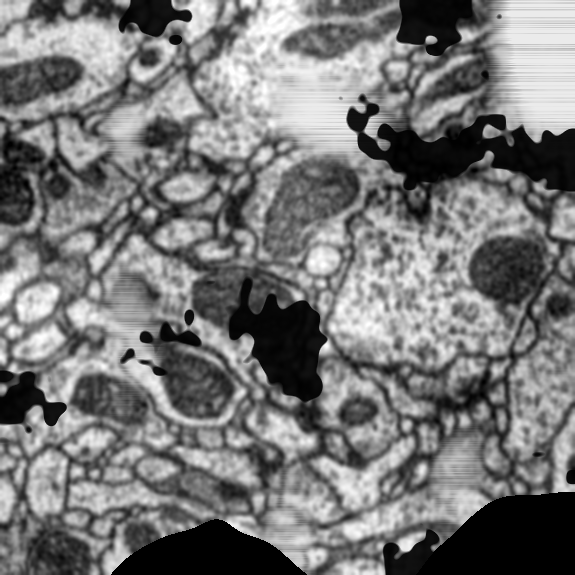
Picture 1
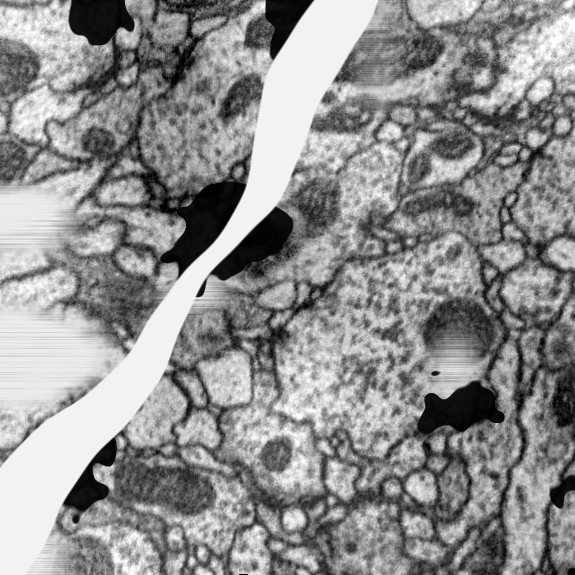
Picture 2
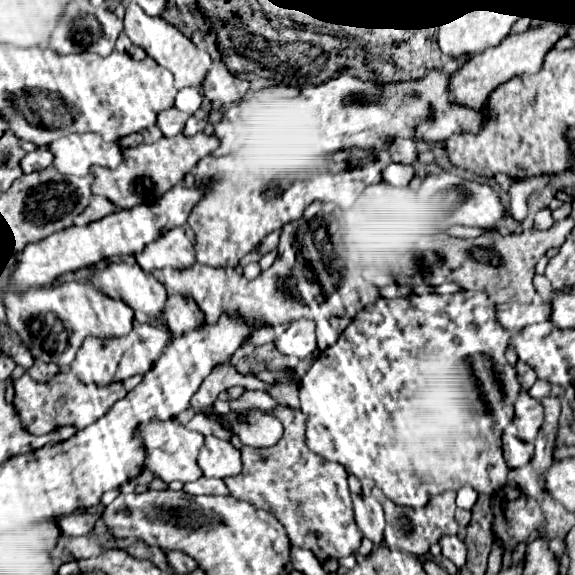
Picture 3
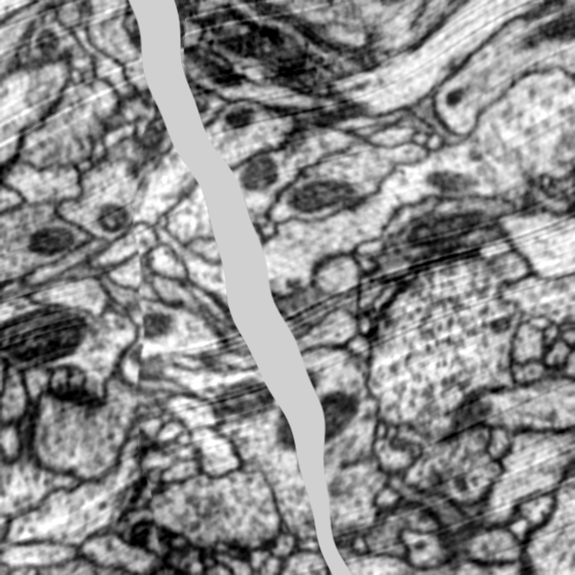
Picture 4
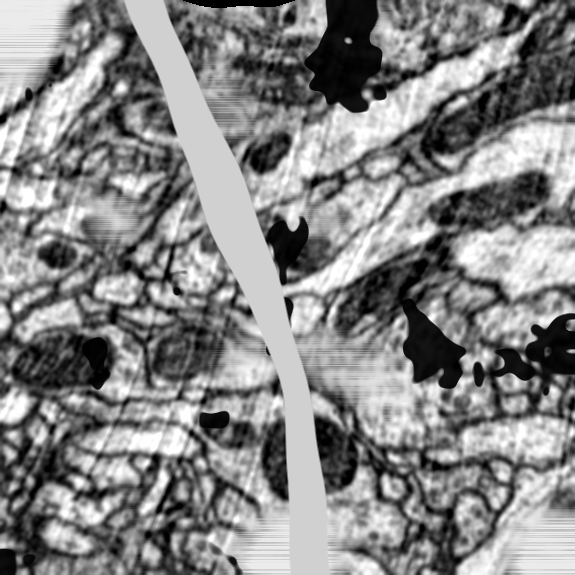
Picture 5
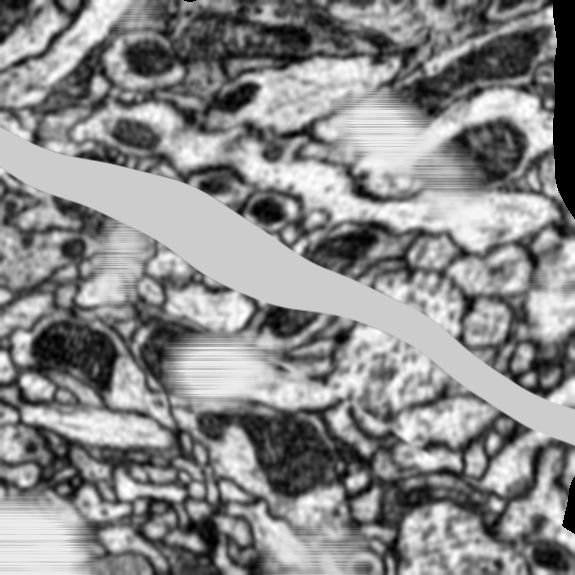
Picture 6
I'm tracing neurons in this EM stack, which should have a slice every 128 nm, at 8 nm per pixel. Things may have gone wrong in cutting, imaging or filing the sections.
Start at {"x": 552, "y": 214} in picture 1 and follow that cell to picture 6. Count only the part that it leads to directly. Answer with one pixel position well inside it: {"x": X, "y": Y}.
{"x": 507, "y": 271}

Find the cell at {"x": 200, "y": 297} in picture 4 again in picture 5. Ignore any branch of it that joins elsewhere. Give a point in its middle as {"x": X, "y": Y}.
{"x": 143, "y": 316}

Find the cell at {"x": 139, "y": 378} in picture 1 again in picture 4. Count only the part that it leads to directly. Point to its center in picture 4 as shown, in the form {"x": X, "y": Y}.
{"x": 219, "y": 461}

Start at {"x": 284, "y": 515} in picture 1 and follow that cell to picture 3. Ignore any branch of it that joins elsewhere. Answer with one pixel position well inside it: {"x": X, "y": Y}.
{"x": 179, "y": 562}

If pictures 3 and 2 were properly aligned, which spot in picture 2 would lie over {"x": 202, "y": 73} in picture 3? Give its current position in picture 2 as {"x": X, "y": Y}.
{"x": 138, "y": 16}

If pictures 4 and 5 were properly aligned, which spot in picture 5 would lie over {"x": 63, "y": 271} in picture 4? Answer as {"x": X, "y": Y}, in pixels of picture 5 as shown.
{"x": 68, "y": 290}

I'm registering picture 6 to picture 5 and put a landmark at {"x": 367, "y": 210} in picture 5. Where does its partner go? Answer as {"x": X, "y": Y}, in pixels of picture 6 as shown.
{"x": 342, "y": 163}

